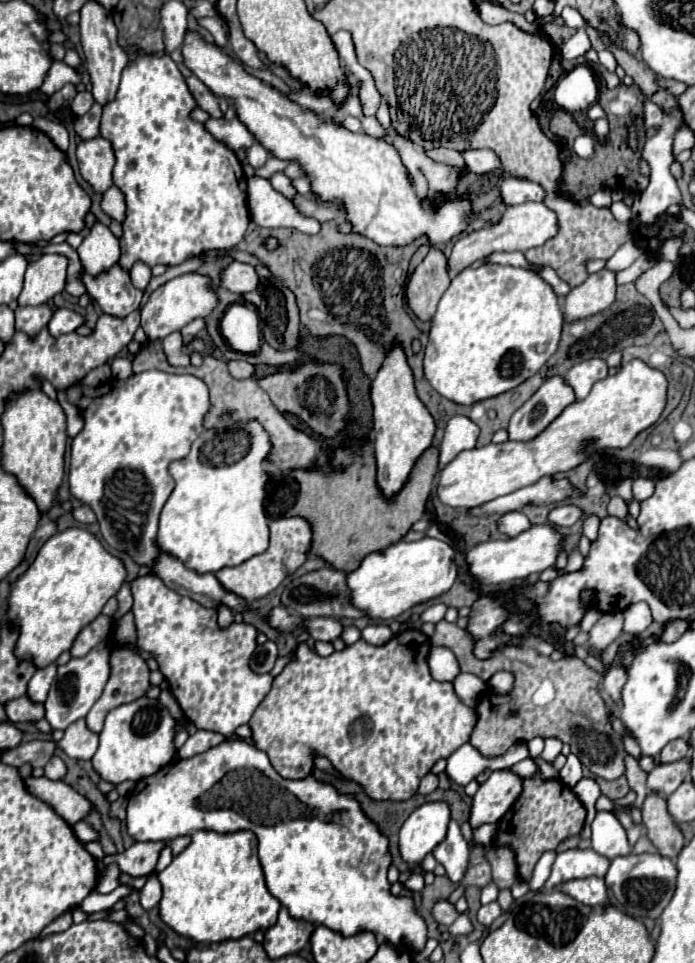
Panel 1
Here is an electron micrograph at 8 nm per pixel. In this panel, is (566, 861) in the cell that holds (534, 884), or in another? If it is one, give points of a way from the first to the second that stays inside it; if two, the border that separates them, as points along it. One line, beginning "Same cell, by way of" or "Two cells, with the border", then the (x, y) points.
Two cells, with the border (544, 889), (545, 882), (547, 882), (549, 876), (551, 875), (551, 870), (553, 864), (555, 863), (558, 853)

